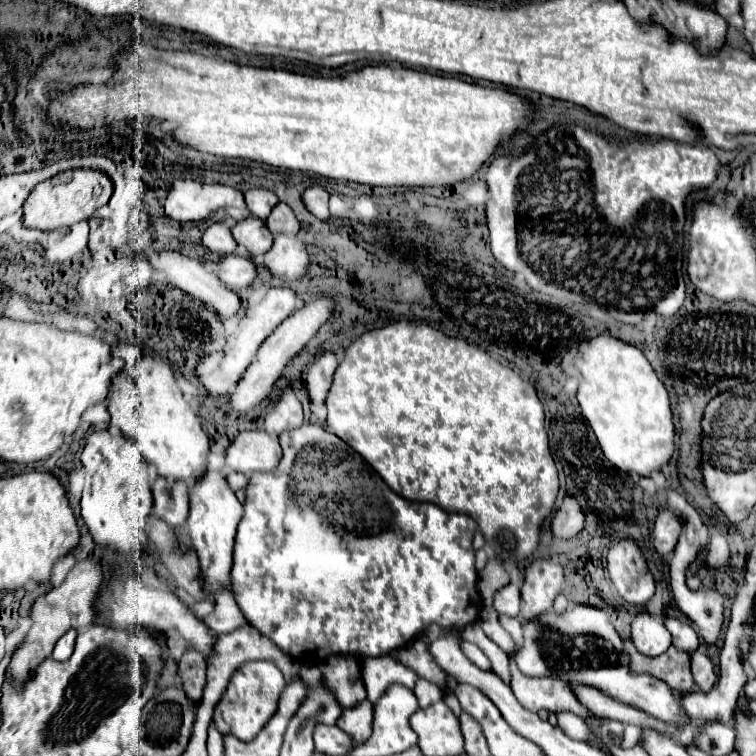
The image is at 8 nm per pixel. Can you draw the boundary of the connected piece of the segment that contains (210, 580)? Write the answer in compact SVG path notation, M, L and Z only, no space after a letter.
M205 470L201 478L193 482L189 488L189 518L187 528L191 536L191 544L199 556L201 572L205 574L205 588L209 592L217 588L229 588L229 566L233 564L233 542L237 524L241 522L243 506L237 500L235 492L229 488L225 476L215 470Z

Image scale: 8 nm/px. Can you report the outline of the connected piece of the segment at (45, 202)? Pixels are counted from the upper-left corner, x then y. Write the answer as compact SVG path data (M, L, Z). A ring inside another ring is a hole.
M99 170L61 172L33 188L33 192L23 204L23 224L25 228L37 228L43 232L55 228L69 228L81 220L89 220L97 208L109 202L111 194L113 194L113 184Z

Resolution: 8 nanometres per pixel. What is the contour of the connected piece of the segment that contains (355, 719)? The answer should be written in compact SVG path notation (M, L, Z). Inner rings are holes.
M363 700L361 704L343 710L341 718L337 720L337 726L347 732L355 742L365 742L365 738L369 738L371 734L371 710L373 704L369 700Z

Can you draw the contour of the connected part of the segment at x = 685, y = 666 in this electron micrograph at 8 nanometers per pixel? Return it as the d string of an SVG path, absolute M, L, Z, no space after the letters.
M625 642L625 650L629 650L631 656L631 670L635 674L651 674L655 678L661 678L669 686L675 686L675 690L693 690L693 674L691 674L691 652L677 650L671 646L665 654L657 658L649 658L639 654L633 648L633 642Z

